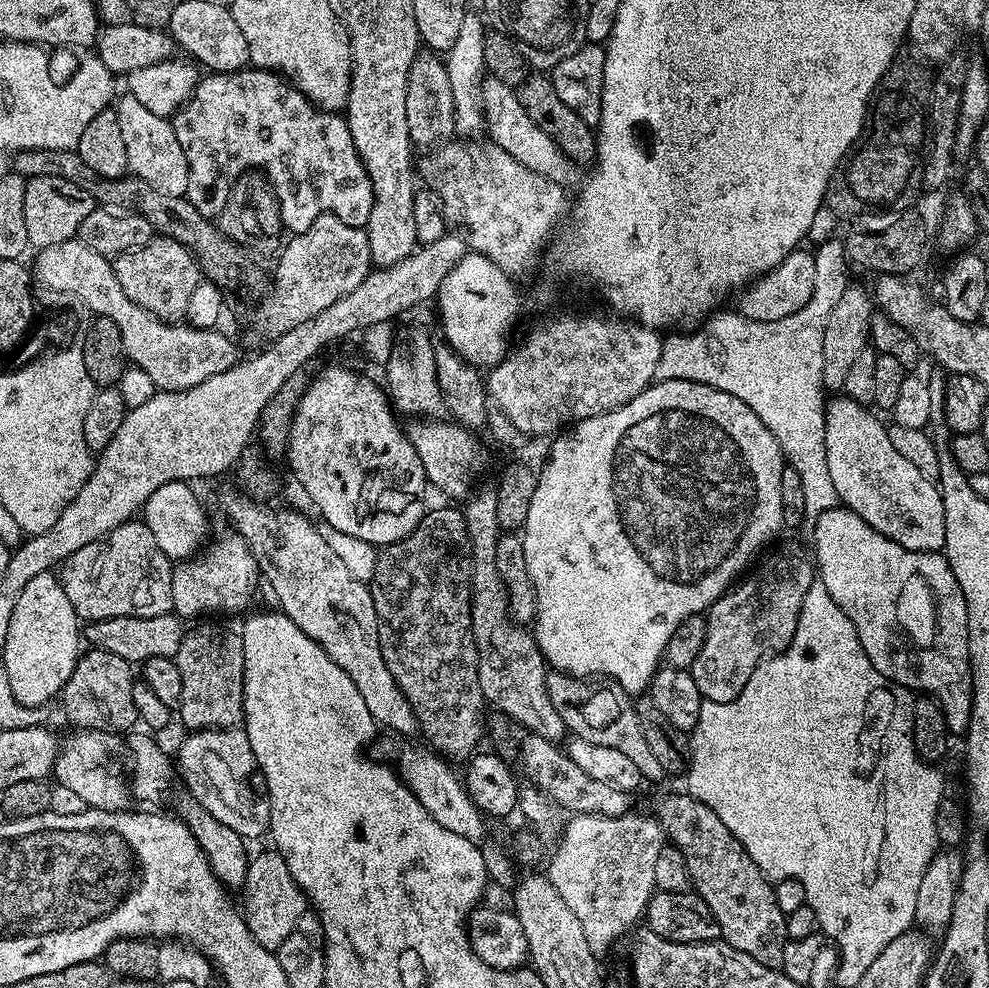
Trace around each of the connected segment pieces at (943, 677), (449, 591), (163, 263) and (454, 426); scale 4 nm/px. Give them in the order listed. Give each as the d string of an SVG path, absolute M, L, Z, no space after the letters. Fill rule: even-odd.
M843 506L821 512L819 516L815 517L814 524L816 524L816 529L812 532L813 538L816 539L814 568L818 573L819 583L824 584L826 590L830 590L830 598L834 598L834 602L838 602L842 614L846 614L846 618L850 618L850 622L860 639L862 650L866 650L866 658L870 658L874 670L878 670L878 674L882 674L886 678L895 680L897 684L901 684L903 688L907 688L913 693L931 696L944 712L949 733L967 733L968 723L972 717L972 655L968 641L968 607L966 606L966 598L954 576L954 570L948 565L947 556L940 552L911 552L906 550L889 536L884 536L883 533L872 528L872 525L868 524L858 514Z
M448 506L452 508L436 508L433 510L425 511L424 517L418 522L418 526L412 533L406 538L402 538L398 542L381 547L376 557L376 565L374 566L372 578L370 581L370 587L372 589L372 597L374 598L374 610L378 614L378 638L380 639L380 645L382 646L382 658L386 662L386 670L390 670L390 674L394 674L394 682L398 682L398 686L402 690L402 694L406 694L406 702L410 702L410 706L414 710L416 715L416 722L419 731L424 731L424 736L433 744L435 751L439 753L441 757L447 758L449 761L461 760L461 762L467 761L469 757L473 755L481 747L480 739L485 739L486 736L486 716L484 720L484 708L486 709L486 701L482 694L482 686L478 686L478 650L476 649L476 643L474 642L474 634L472 633L472 543L468 541L468 530L466 528L466 518L463 511L456 506Z
M159 234L153 235L146 246L132 248L115 257L112 269L130 302L138 302L142 310L169 322L180 322L187 317L190 294L194 294L202 282L200 267L192 251L182 246L182 242L174 242L174 238Z
M416 418L412 425L407 425L408 441L414 446L418 458L428 476L428 483L433 489L445 492L449 501L467 501L473 491L476 479L488 468L488 456L478 441L472 438L473 433L459 423L446 424L443 419ZM460 500L460 501L456 501Z

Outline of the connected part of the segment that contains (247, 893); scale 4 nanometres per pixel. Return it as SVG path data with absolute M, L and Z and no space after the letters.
M260 852L249 859L242 894L242 915L250 934L254 934L254 942L258 942L258 946L266 946L266 950L275 952L278 946L282 946L290 930L294 930L294 922L298 922L298 918L302 918L306 911L304 891L300 889L298 882L294 882L279 852Z

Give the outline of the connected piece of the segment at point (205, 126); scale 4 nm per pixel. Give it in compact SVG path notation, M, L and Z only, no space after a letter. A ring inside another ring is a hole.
M248 66L238 72L201 75L191 98L170 123L186 154L186 195L198 214L219 217L232 183L243 172L259 170L272 186L280 203L281 225L289 233L304 232L321 214L336 216L346 226L367 225L374 190L350 138L347 119L317 110L277 73Z

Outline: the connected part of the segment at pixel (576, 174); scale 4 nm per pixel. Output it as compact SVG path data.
M485 75L484 87L480 89L480 99L484 102L484 122L486 132L489 132L491 143L497 144L499 148L506 150L508 154L522 166L526 166L531 172L537 172L554 182L565 190L572 190L581 183L581 165L575 164L569 156L559 148L542 130L539 123L526 110L526 106L520 101L517 89L506 82L500 81L492 75Z

